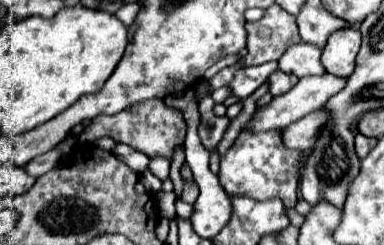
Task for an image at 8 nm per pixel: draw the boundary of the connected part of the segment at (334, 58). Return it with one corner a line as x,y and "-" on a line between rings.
356,27
338,29
332,33
322,49
322,65
328,73
348,77
354,71
354,59
360,49
360,33

